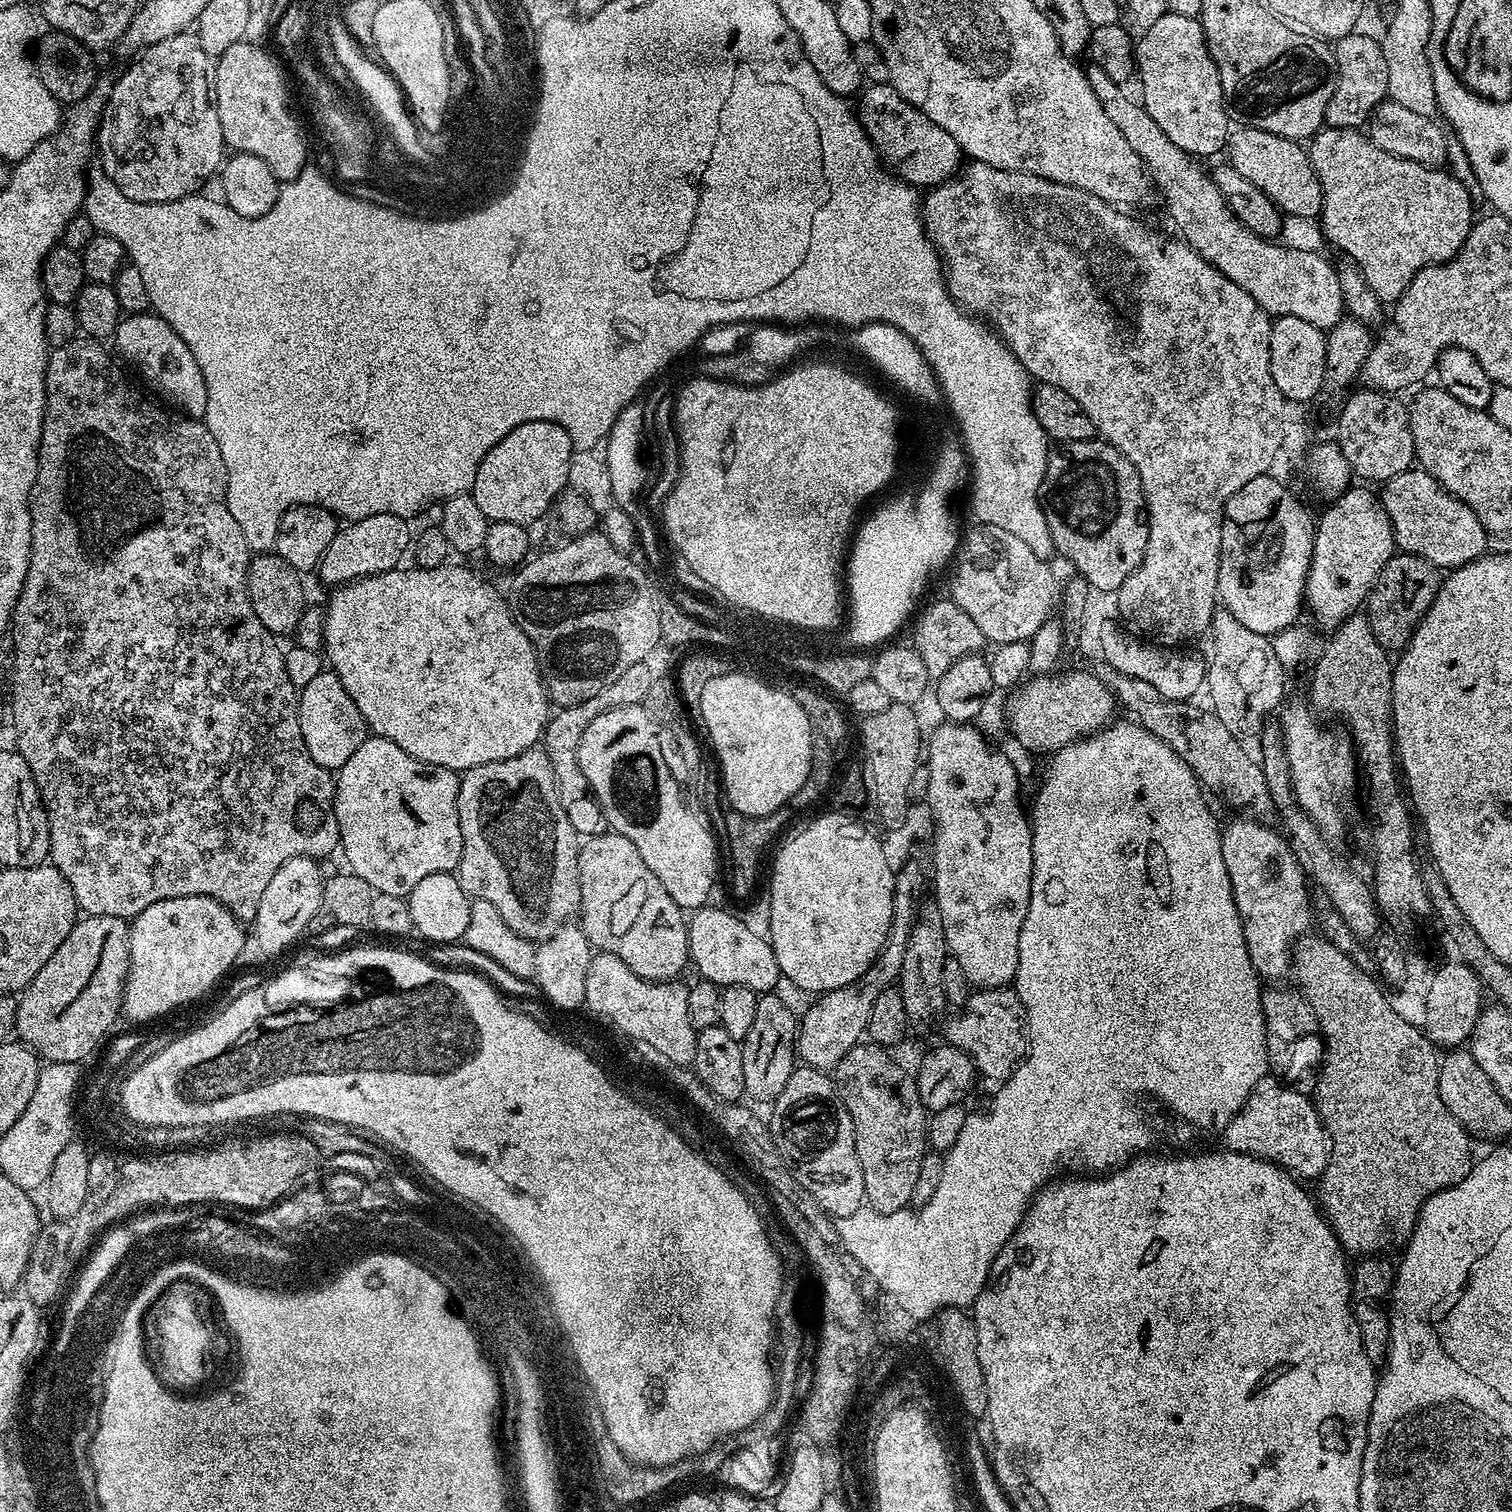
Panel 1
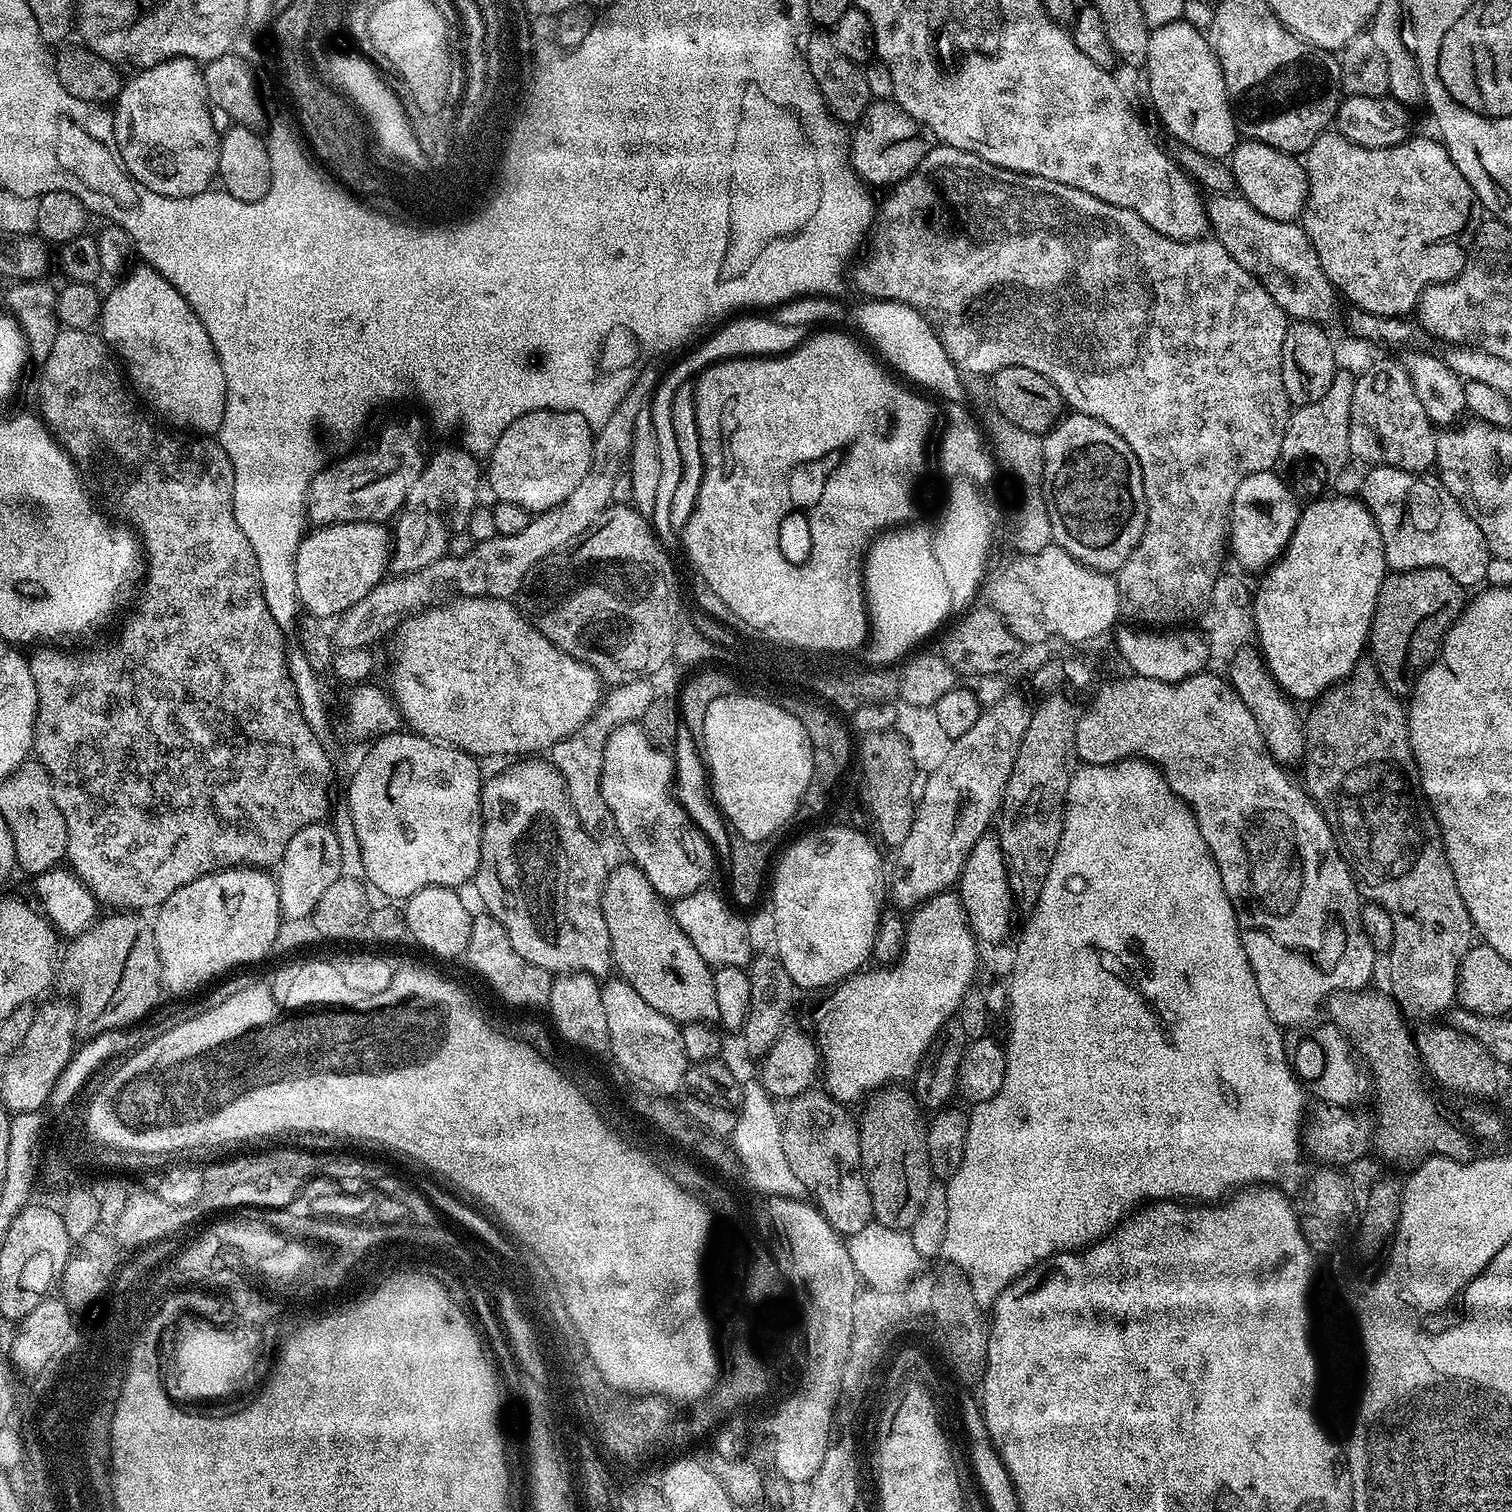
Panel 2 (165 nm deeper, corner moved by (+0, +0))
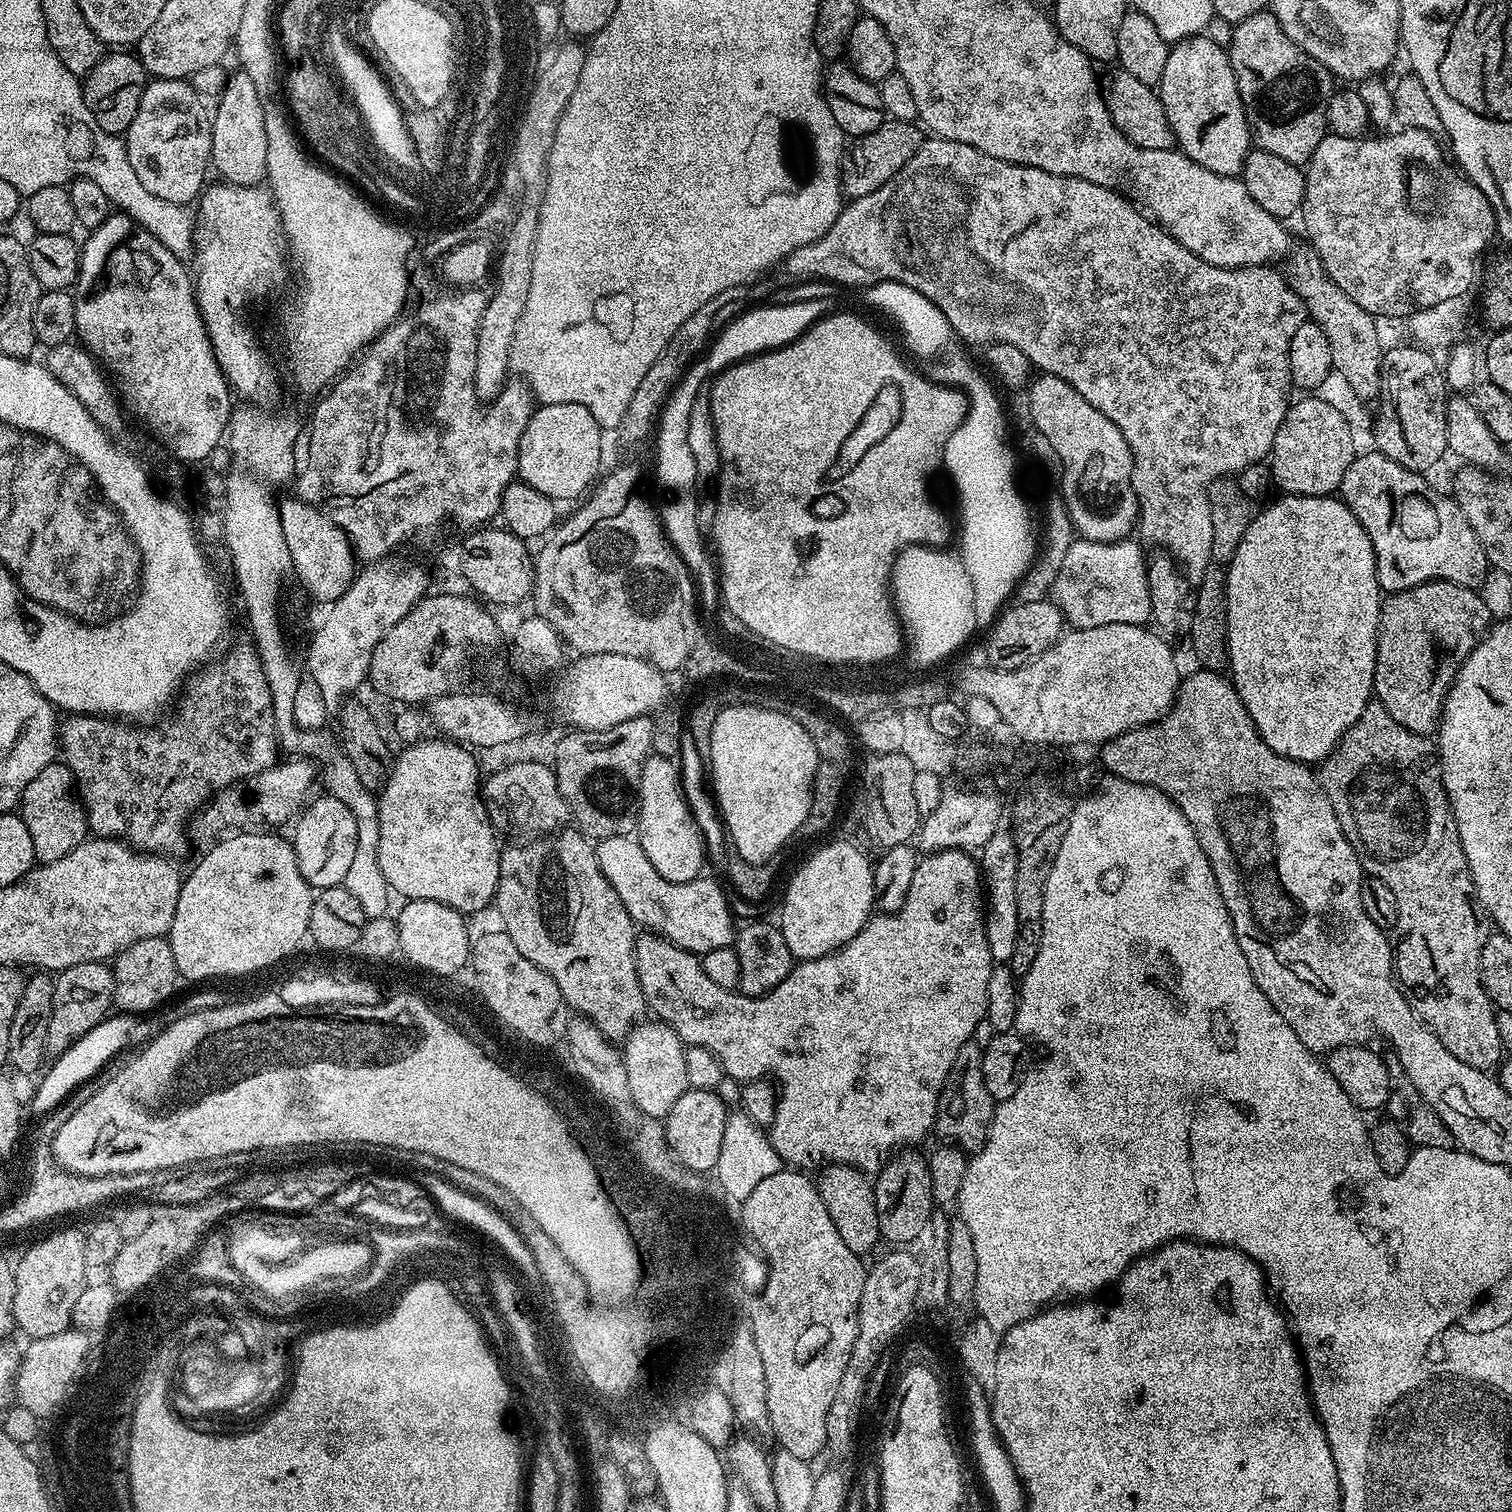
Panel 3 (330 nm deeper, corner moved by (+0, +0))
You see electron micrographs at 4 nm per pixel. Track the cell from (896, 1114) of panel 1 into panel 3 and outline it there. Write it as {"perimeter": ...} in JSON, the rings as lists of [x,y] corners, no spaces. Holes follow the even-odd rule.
{"perimeter":[[[900,1150],[884,1161],[884,1167],[874,1176],[876,1209],[881,1237],[892,1246],[908,1246],[923,1228],[928,1227],[934,1211],[931,1178],[927,1159],[916,1150]]]}

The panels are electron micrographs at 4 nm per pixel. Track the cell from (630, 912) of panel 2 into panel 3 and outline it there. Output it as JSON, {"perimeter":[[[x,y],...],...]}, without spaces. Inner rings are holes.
{"perimeter":[[[947,848],[941,852],[927,853],[917,863],[914,882],[910,882],[906,902],[902,902],[899,912],[873,914],[868,917],[862,930],[858,930],[858,934],[854,934],[854,938],[850,938],[850,942],[846,942],[836,952],[822,958],[793,963],[790,974],[786,974],[786,978],[782,978],[782,982],[778,982],[778,986],[774,986],[774,990],[770,990],[765,996],[743,996],[738,990],[719,988],[712,979],[706,978],[706,970],[702,970],[697,953],[687,952],[666,937],[655,934],[641,935],[636,941],[638,982],[642,986],[645,1005],[651,1011],[652,1008],[656,1011],[653,1012],[655,1019],[663,1020],[672,1027],[685,1045],[693,1044],[710,1050],[710,1054],[720,1059],[725,1077],[737,1082],[768,1077],[775,1081],[778,1085],[778,1095],[774,1122],[770,1126],[770,1137],[774,1150],[781,1156],[785,1165],[808,1170],[811,1164],[848,1164],[865,1174],[875,1174],[884,1167],[884,1161],[897,1150],[905,1146],[916,1146],[927,1132],[933,1131],[940,1091],[952,1069],[954,1058],[958,1058],[958,1050],[962,1050],[962,1046],[971,1041],[978,1022],[989,1015],[988,987],[992,984],[994,961],[984,929],[985,919],[986,900],[982,895],[982,873],[977,861],[959,848]]]}

